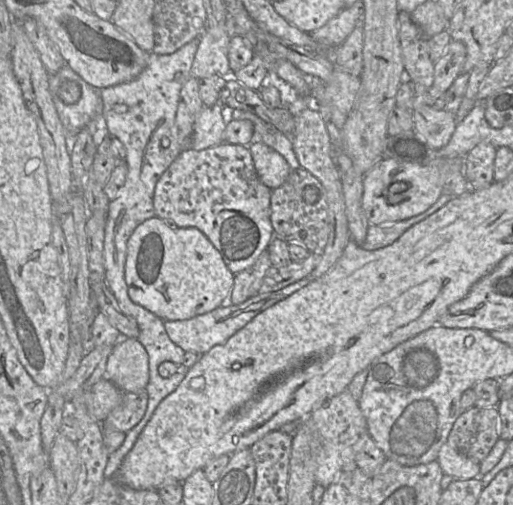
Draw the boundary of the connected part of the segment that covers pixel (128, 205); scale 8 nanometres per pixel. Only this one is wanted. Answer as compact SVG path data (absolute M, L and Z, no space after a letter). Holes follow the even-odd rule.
M200 37L193 39L169 55L157 55L151 52L147 66L136 78L100 89L103 128L106 133L117 137L125 146L127 165L125 183L117 196L109 202L105 216L103 248L105 282L114 294L121 312L136 321L139 328L137 340L144 346L149 357L149 382L146 387L147 410L142 420L126 432L123 444L109 454L104 470L106 478L116 475L124 457L133 447L158 404L179 386L189 369L181 365L185 351L169 338L164 320L130 299L125 281L125 261L130 235L139 224L155 216L153 194L157 181L183 151L170 146L170 134L175 122L180 91L190 78L199 42ZM165 361L178 365L178 371L169 378L163 378L158 373L158 366Z

